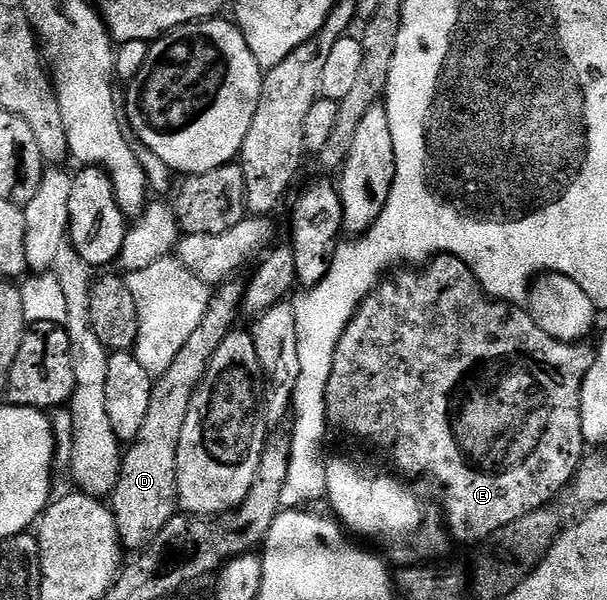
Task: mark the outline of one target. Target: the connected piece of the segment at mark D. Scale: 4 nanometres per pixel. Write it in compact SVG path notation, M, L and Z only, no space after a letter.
M240 280L221 282L212 292L212 299L202 316L202 322L182 344L174 364L153 381L150 408L146 420L133 442L127 443L120 464L120 479L110 495L110 509L125 551L139 552L160 538L162 528L178 513L178 440L182 440L182 424L190 412L190 400L208 367L208 361L218 352L218 344L226 340L233 329L232 321L242 306L245 283Z

